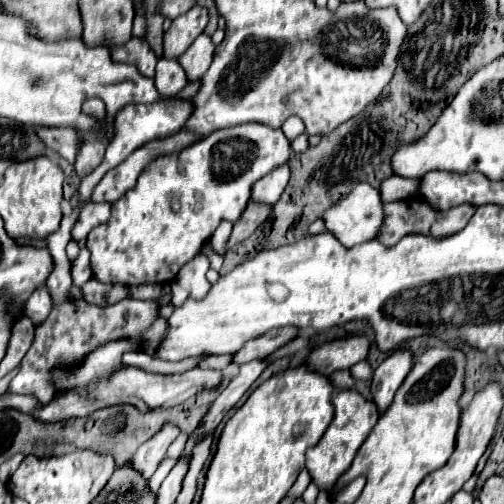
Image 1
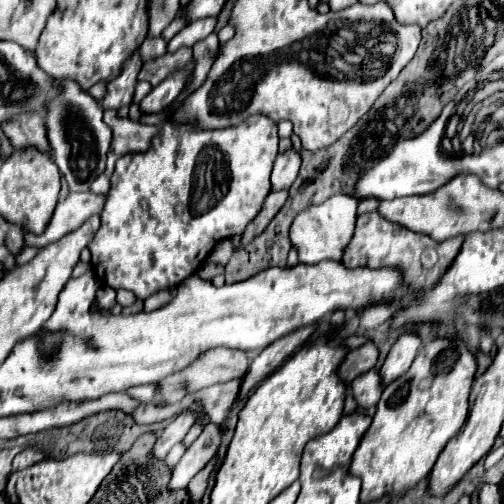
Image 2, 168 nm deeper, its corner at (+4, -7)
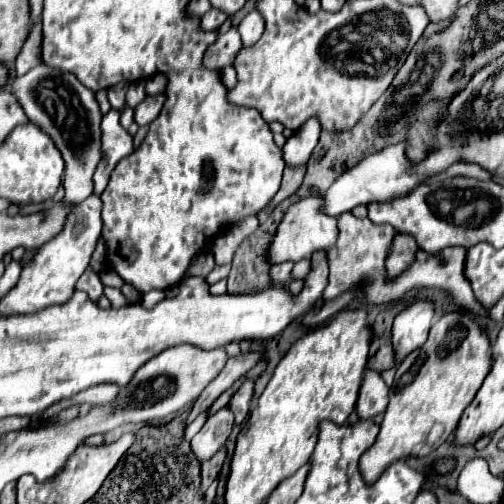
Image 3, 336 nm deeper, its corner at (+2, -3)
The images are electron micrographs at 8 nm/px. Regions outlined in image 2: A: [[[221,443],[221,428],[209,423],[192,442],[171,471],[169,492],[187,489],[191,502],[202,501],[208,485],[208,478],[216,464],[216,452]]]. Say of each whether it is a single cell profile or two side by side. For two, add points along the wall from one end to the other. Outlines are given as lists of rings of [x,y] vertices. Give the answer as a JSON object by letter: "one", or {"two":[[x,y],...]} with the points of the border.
{"A":{"two":[[215,458],[210,459],[189,480],[187,488]]}}

